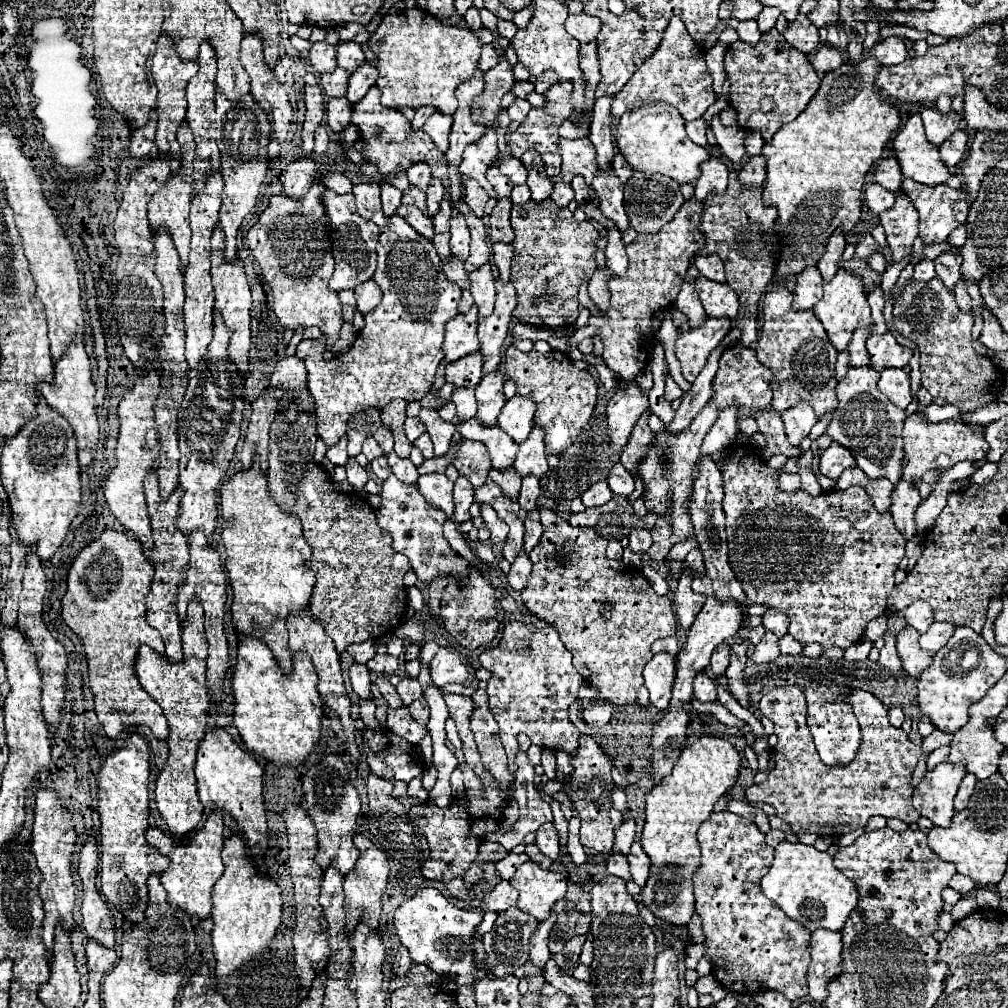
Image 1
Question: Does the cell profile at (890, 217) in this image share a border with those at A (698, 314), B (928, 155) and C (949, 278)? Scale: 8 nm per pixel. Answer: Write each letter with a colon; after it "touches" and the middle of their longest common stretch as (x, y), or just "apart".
A: apart
B: apart
C: apart

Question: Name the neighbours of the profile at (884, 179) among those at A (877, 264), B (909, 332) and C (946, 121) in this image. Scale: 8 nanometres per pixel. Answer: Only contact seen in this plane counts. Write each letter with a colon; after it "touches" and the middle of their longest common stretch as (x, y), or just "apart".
A: apart
B: apart
C: apart

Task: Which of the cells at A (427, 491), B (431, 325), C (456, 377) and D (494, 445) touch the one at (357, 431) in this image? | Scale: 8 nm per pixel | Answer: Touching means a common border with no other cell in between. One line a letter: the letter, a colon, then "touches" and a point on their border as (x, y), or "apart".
A: apart
B: touches (355, 409)
C: apart
D: apart

